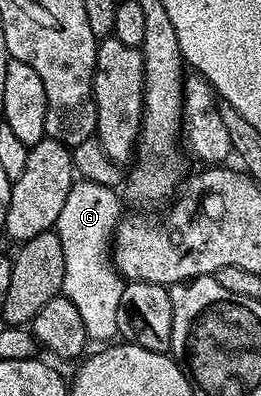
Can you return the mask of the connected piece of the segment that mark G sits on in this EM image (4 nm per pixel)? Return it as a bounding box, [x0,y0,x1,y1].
[56,180,124,343]

